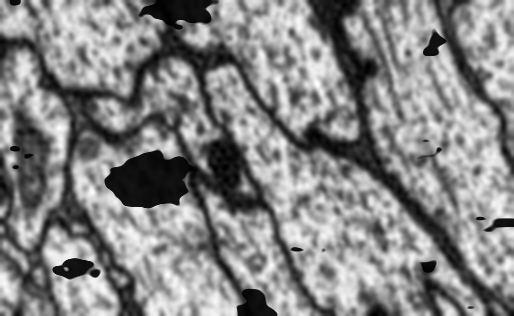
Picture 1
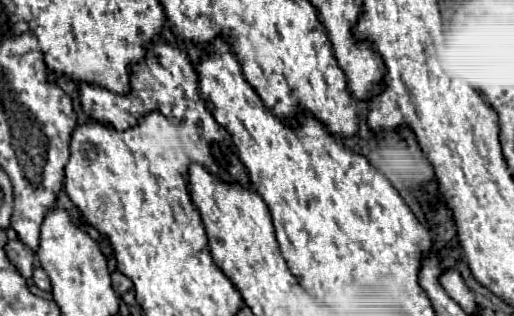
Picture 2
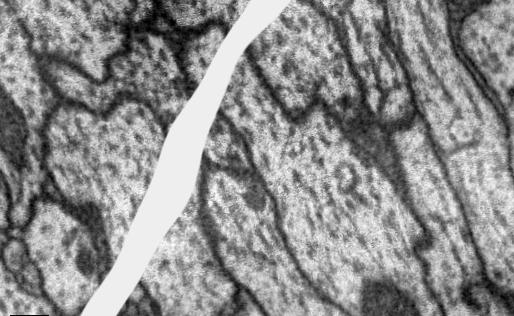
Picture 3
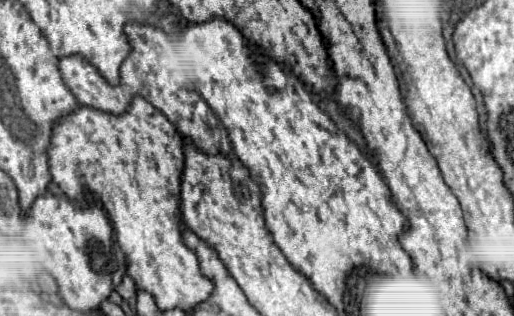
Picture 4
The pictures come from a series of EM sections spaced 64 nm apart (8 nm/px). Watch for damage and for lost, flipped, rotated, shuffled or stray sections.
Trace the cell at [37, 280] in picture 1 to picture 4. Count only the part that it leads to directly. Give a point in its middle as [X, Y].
[47, 283]

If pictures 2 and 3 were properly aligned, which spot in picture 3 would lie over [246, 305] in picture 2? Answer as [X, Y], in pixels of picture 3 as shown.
[259, 311]

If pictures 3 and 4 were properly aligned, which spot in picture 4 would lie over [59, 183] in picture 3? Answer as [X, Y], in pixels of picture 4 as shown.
[68, 187]

